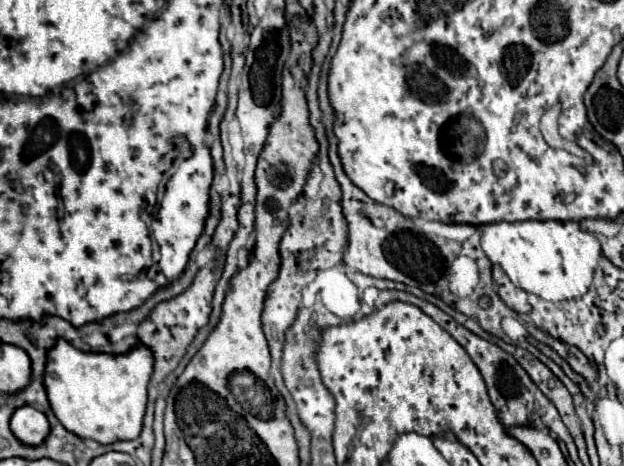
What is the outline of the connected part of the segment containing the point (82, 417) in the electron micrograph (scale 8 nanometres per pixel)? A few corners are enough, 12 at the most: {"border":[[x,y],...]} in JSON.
{"border":[[48,350],[44,386],[66,430],[134,440],[154,356]]}

